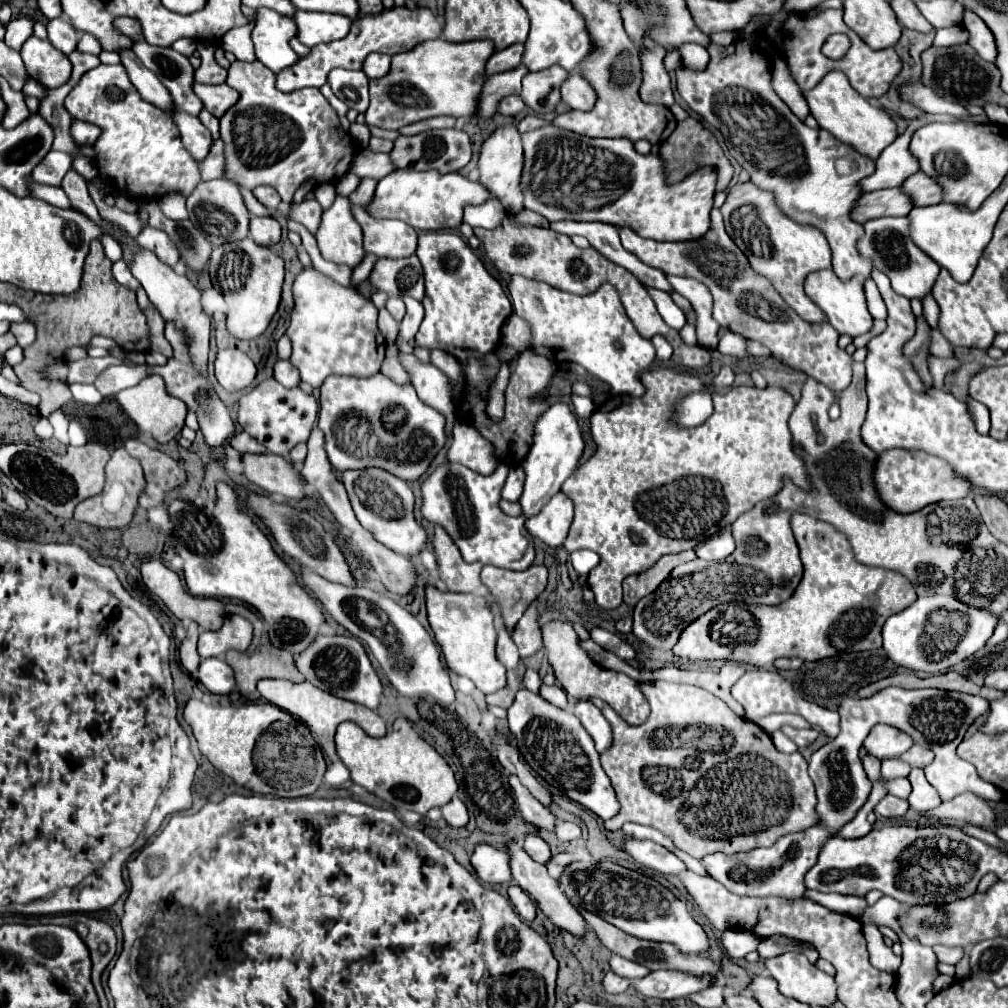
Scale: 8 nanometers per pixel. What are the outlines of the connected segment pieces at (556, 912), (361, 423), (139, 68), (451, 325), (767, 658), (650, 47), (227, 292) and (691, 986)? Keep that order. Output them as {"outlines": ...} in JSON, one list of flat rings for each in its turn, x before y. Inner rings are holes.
{"outlines":[[[515,841,509,843,509,855,511,855,513,881,517,881,517,885,519,885,523,891,527,891,527,893,537,901,537,905,539,905,539,909,545,913,545,917,547,917,553,925,557,925,559,929,571,933,573,937,579,937,579,939,585,937,585,935,587,935,587,923,583,921,581,913,579,913,577,909,573,909,571,901,569,901,569,899,565,897,565,893,559,889,557,881,547,875,547,869,545,869,543,865,535,863,535,861,525,853,525,849,521,849]],[[381,373,365,379,331,375,321,385,319,407,321,423,317,425,325,435,325,451,335,471,383,467,413,481,427,471,447,441,443,415,425,405,413,385,397,385]],[[121,49,119,57,121,57,121,65,127,69,129,79,133,83,133,87,139,91,139,95,145,101,149,101,169,113,175,105,173,105,167,89,163,87,163,83,145,65,141,65,141,61,137,59,137,55,131,49]],[[419,231,417,257,425,273,425,319,415,335,415,343,447,353,463,349,467,353,455,353,461,363,469,355,481,357,493,351,499,345,503,323,512,314,511,301,501,283,489,275,467,241,455,233]],[[793,513,791,529,801,549,801,561,805,567,803,579,799,587,795,589,793,597,779,605,727,603,727,605,713,607,681,631,681,639,673,647,675,655,687,657,691,661,727,659,727,661,743,661,755,667,767,667,779,657,799,657,803,661,819,661,825,657,833,657,837,653,871,651,883,645,881,627,885,619,907,609,917,599,913,583,905,579,901,573,885,571,881,567,861,565,853,557,853,549,845,533,841,533,839,529,833,529,833,525,829,525,827,521,821,521,803,513]],[[645,41,645,49,639,49,641,53,641,71,643,71,643,83,639,89,639,95,645,103,665,105,671,107,675,103,671,79,669,73,663,67,665,49,659,45,653,45,653,41]],[[253,239,225,243,213,249,209,271,213,287,225,295,227,303,227,329,237,339,257,339,265,333,281,301,283,285,283,259,269,247,257,245]],[[653,971,647,977,635,981,635,987,647,997,679,999,679,997,689,997,691,993,699,993,701,989,707,989,715,983,717,979,709,975,695,977,693,973,685,971]]]}

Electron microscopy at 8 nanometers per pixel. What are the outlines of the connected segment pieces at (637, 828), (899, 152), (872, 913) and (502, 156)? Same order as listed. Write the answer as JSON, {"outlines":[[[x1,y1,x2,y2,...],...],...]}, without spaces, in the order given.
{"outlines":[[[625,823,621,829,623,829,625,835,629,835,629,837,633,837,633,839,649,839,649,841,655,841,655,843,671,849,673,853,677,853,679,859,683,859,683,861,689,865,689,855,683,853,683,851,679,851,661,831,657,831,657,829,653,829,653,827,647,827,647,825,639,825,639,823]],[[923,115,909,123,907,131,899,135,877,159,877,171,861,181,861,187,865,191,877,191,887,187,901,187,907,177,919,171,917,159,909,153,909,139,915,129,931,123,931,121,943,121,945,117,939,115]],[[883,897,877,905,867,907,863,917,857,917,861,921,861,925,887,925,887,927,895,927,897,933,901,933,899,929,899,915,901,915,901,903,891,899,891,897]],[[517,125,499,127,491,133,491,137,483,143,481,157,479,157,479,171,481,183,503,203,509,213,519,213,523,209,523,193,521,193,521,165,525,163,523,149,521,149,521,133]]]}

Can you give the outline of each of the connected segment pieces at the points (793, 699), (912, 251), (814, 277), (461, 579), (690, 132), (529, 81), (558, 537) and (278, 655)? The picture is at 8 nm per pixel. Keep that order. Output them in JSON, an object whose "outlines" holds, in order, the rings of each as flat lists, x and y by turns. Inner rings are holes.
{"outlines":[[[749,669,731,689,733,697,745,707,745,719,749,721,759,721,771,713,797,713,803,715,809,723,819,725,831,739,837,737,839,733,839,713,837,711,829,711,823,709,815,703,805,701,801,695,797,695,797,691,793,689,791,681,785,679,783,675,779,675,777,671,767,671,767,669]],[[881,217,865,223,865,233,861,241,857,243,857,249,863,257,869,257,873,261,873,267,883,271,891,279,891,287,895,293,903,297,919,297,923,299,935,285,935,279,939,275,939,265,927,257,927,253,921,253,917,245,913,245,913,239,909,239,909,219,907,217]],[[821,269,821,271,813,271,809,279,805,279,805,293,807,297,817,303,823,313,827,315,829,323,841,333,841,335,863,335,873,327,873,317,865,305,865,291,863,291,863,283,859,279,853,281,841,281,833,269]],[[435,525,433,531,433,547,439,565,439,579,445,583,445,587,449,587,449,591,473,593,481,587,479,573,483,565,463,561,457,545,439,525]],[[687,117,685,121,679,121,677,123,677,129,671,133,671,137,661,143,661,149,659,149,661,157,665,159,665,165,667,165,667,173,669,173,669,183,677,183,681,181,683,177,687,177,693,169,697,169,699,165,715,165,717,167,717,173,719,173,719,179,717,179,717,191,723,191,727,187,727,183,731,181,733,177,733,167,729,163,729,159,725,157,723,149,719,147,717,139,713,137,711,131,707,131,697,119,693,117]],[[551,65,549,69,527,73,523,77,523,89,521,99,529,109,533,109,539,115,553,113,561,101,559,87,567,79,567,71,561,69,561,65]],[[557,493,535,517,525,521,531,537,537,537,547,547,561,547,573,521,573,503,563,493]],[[227,603,227,613,235,613,235,615,241,615,245,619,249,619,255,627,253,631,253,641,249,645,247,651,229,651,227,653,227,663,233,667,235,671,235,679,237,679,237,687,241,691,243,697,251,699,251,701,257,701,259,699,259,693,257,693,257,681,259,679,265,679,265,677,271,677,271,679,289,679,289,681,305,681,305,677,299,673,299,669,295,667,295,661,293,661,293,655,287,653,287,651,279,651,275,649,271,643,269,643,269,637,265,633,265,623,263,619,247,605,239,605,239,603]]]}

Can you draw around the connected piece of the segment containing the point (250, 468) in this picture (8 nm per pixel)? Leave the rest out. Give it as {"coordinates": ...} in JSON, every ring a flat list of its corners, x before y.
{"coordinates":[[243,455,245,477,249,483,265,489,267,493,277,493,287,499,305,499,305,479,295,469,295,465,279,455]]}

